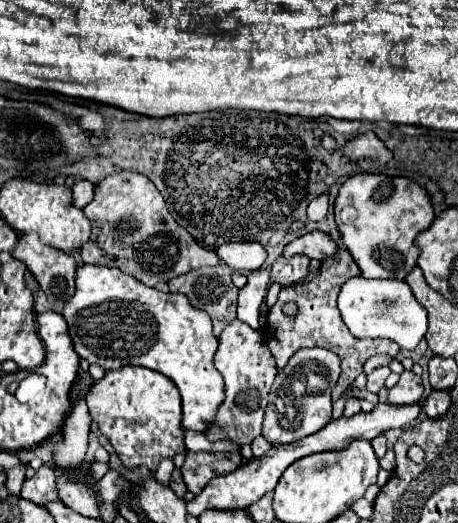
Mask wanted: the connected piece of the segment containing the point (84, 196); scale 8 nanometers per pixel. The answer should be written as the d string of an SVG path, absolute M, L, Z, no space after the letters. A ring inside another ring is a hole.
M77 180L73 186L73 204L77 208L85 208L93 200L93 184L87 180Z

